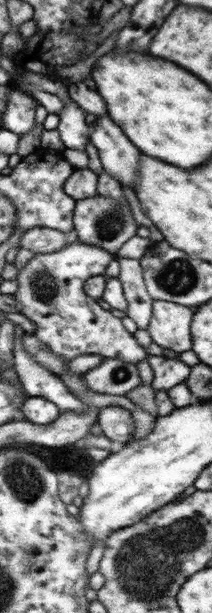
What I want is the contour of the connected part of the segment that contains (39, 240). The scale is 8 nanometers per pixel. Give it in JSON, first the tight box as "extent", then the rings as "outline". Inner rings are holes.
{"extent":[20,227,77,254],"outline":[[[34,227],[24,232],[20,247],[36,254],[54,253],[70,247],[77,240],[75,233],[64,233],[48,227]]]}

